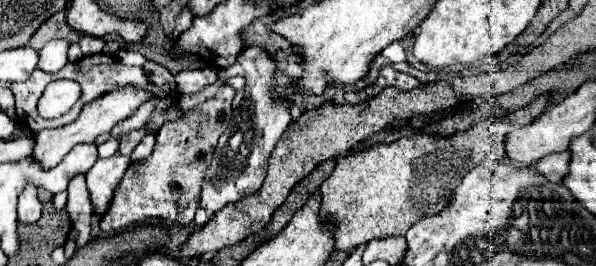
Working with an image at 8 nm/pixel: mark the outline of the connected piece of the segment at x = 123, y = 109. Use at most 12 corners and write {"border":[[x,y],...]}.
{"border":[[121,88],[79,118],[35,134],[31,156],[47,170],[77,144],[129,118],[147,94]]}

